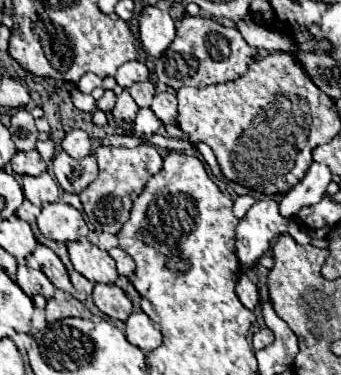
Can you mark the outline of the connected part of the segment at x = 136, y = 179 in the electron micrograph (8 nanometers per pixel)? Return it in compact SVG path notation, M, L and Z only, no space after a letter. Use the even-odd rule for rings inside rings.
M140 145L134 149L124 147L98 147L94 151L94 157L98 157L100 175L98 179L88 185L80 193L80 201L84 205L84 213L88 215L88 221L98 233L112 233L118 235L122 225L130 217L130 209L134 199L144 191L148 179L156 175L162 169L162 155L156 151L154 145Z

